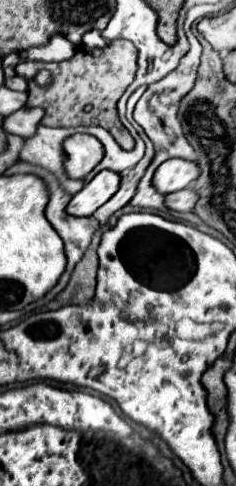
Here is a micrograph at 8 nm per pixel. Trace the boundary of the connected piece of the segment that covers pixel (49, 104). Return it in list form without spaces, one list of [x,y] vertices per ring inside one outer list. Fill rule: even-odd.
[[[114,40],[102,50],[84,52],[84,48],[82,48],[70,60],[64,60],[64,62],[22,62],[22,64],[18,64],[16,74],[30,80],[26,106],[30,106],[30,108],[40,106],[46,110],[46,116],[42,120],[44,126],[96,124],[96,126],[106,128],[124,150],[132,150],[134,138],[118,120],[116,102],[124,94],[124,90],[134,82],[134,76],[138,70],[138,64],[136,64],[138,52],[136,50],[138,48],[134,48],[134,44],[130,44],[130,40]],[[40,70],[52,72],[52,82],[46,88],[36,84],[36,80],[34,80]],[[84,104],[92,104],[88,120],[86,120]]]

